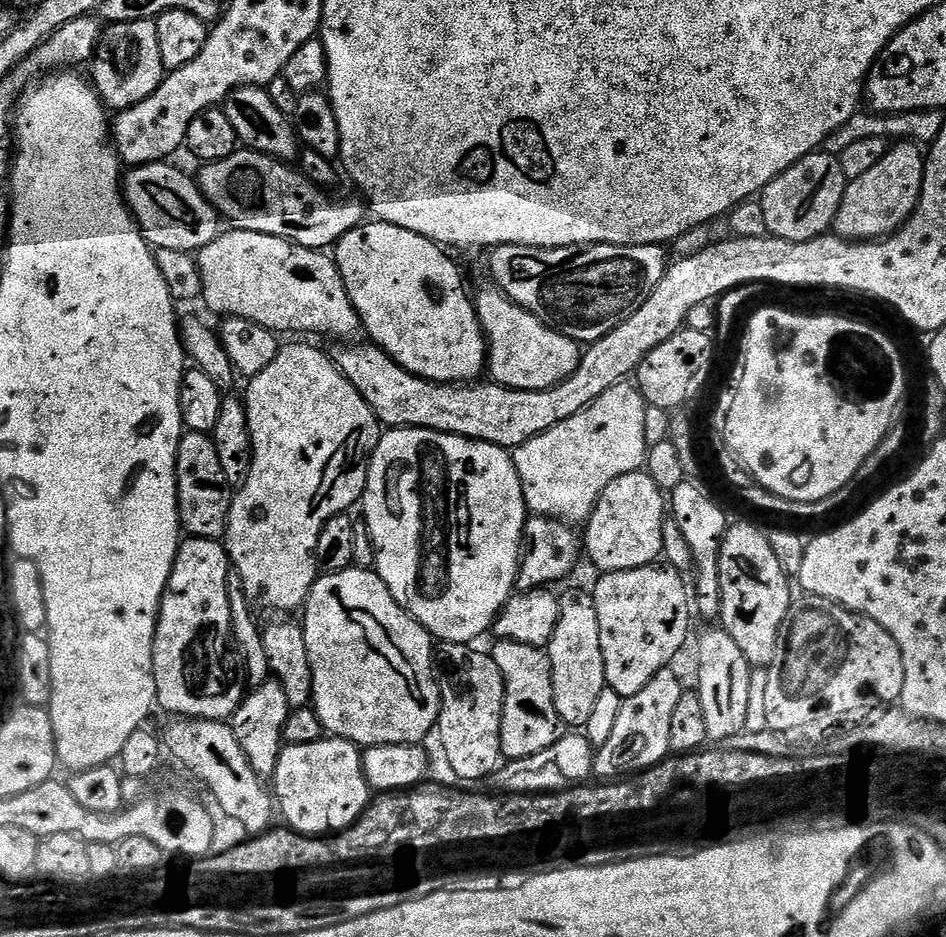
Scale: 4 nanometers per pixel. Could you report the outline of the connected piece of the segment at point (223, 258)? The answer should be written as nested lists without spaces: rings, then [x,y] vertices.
[[[236,228],[221,231],[220,236],[200,249],[198,259],[203,303],[208,303],[209,310],[217,312],[220,318],[237,316],[243,320],[253,320],[258,326],[269,328],[277,334],[317,332],[320,336],[337,336],[340,342],[351,341],[351,336],[361,331],[360,315],[346,294],[346,286],[336,268],[335,259],[327,251],[298,246],[286,238]]]

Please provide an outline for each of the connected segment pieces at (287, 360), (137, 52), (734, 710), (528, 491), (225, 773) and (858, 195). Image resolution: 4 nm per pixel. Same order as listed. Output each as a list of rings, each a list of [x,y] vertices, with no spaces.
[[[288,344],[285,348],[283,345],[277,351],[274,362],[270,362],[270,366],[266,366],[266,370],[262,370],[257,376],[251,377],[247,384],[248,396],[245,395],[243,401],[244,407],[248,410],[248,425],[252,439],[252,465],[246,482],[241,488],[235,489],[232,497],[226,537],[228,558],[235,575],[242,578],[244,592],[249,598],[256,599],[257,596],[258,599],[265,600],[266,603],[273,604],[276,608],[281,608],[284,614],[292,614],[295,608],[296,611],[303,609],[308,602],[310,590],[316,585],[318,579],[316,547],[326,522],[330,522],[330,518],[347,513],[348,507],[355,500],[357,503],[363,497],[364,488],[368,484],[368,464],[372,461],[372,455],[380,441],[382,425],[376,413],[362,398],[362,394],[358,394],[358,390],[354,390],[352,383],[337,370],[335,359],[329,353],[327,356],[322,349],[315,348],[312,344]]]
[[[135,20],[108,24],[101,31],[91,65],[91,83],[109,109],[123,110],[145,100],[164,81],[166,69],[158,50],[158,30],[155,20]]]
[[[708,626],[700,636],[700,688],[698,695],[702,711],[706,714],[706,734],[709,741],[731,740],[740,735],[746,726],[747,707],[750,706],[750,686],[753,669],[746,654],[738,650],[738,642],[720,626]]]
[[[621,382],[610,386],[606,394],[602,394],[588,408],[574,414],[574,418],[558,422],[558,426],[530,438],[521,448],[515,449],[512,461],[522,482],[522,494],[529,513],[532,516],[546,516],[549,520],[562,520],[573,526],[583,525],[596,509],[602,490],[606,490],[614,478],[639,472],[645,467],[650,447],[648,412],[650,413],[649,405],[645,404],[639,387],[632,382]]]
[[[193,716],[176,718],[162,732],[162,748],[189,772],[208,787],[216,804],[236,824],[245,828],[245,833],[259,834],[273,827],[274,796],[260,781],[261,773],[242,750],[240,740],[231,723],[222,720],[199,720]]]
[[[893,143],[878,166],[870,166],[862,178],[849,183],[836,215],[835,231],[846,240],[858,241],[879,240],[892,235],[912,217],[916,203],[920,201],[925,159],[921,145]]]

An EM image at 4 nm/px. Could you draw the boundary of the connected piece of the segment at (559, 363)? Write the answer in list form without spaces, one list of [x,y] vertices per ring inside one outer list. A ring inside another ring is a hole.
[[[495,286],[487,287],[488,288],[482,289],[480,293],[475,293],[474,303],[476,305],[476,316],[480,320],[480,329],[484,332],[484,338],[486,341],[486,368],[489,373],[492,371],[491,379],[504,388],[517,388],[518,390],[530,390],[533,392],[539,388],[554,388],[565,380],[567,376],[574,374],[574,370],[580,365],[580,357],[582,355],[581,345],[577,344],[575,340],[566,338],[560,332],[556,332],[550,326],[546,326],[538,318],[534,318],[534,314],[530,314],[522,306],[515,304],[514,301],[512,301],[505,292],[500,291],[499,288]]]

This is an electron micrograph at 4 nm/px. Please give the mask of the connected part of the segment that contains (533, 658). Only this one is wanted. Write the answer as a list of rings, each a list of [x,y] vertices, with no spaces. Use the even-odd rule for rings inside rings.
[[[497,639],[495,643],[490,648],[490,655],[494,662],[498,662],[498,670],[502,670],[504,679],[500,750],[508,760],[521,760],[554,746],[562,735],[562,721],[554,706],[552,667],[544,648],[526,646],[526,642],[513,640]]]

